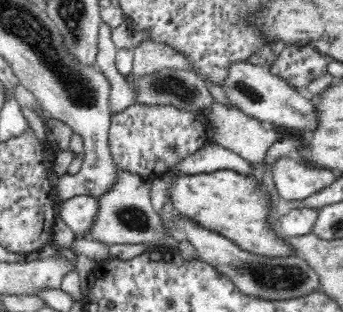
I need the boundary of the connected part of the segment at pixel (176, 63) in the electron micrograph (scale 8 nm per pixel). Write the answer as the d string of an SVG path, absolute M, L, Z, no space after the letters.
M142 41L135 48L133 60L133 74L150 74L154 70L162 68L179 68L180 70L190 70L188 59L174 51L168 45L154 43L154 41Z

